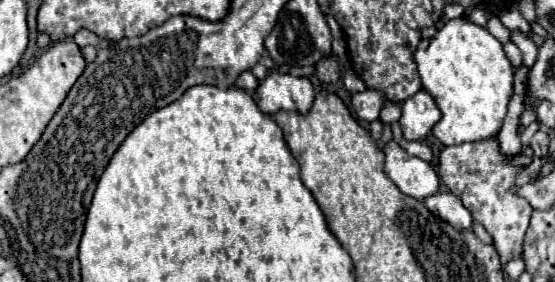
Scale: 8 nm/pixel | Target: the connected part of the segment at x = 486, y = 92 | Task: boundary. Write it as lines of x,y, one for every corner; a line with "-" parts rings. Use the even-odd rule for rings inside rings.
465,17
451,19
431,39
421,39
413,59
423,89
433,95
441,109
441,119
435,123
433,135
443,145
489,139
501,129
513,93
513,67
503,53
503,45
487,29

